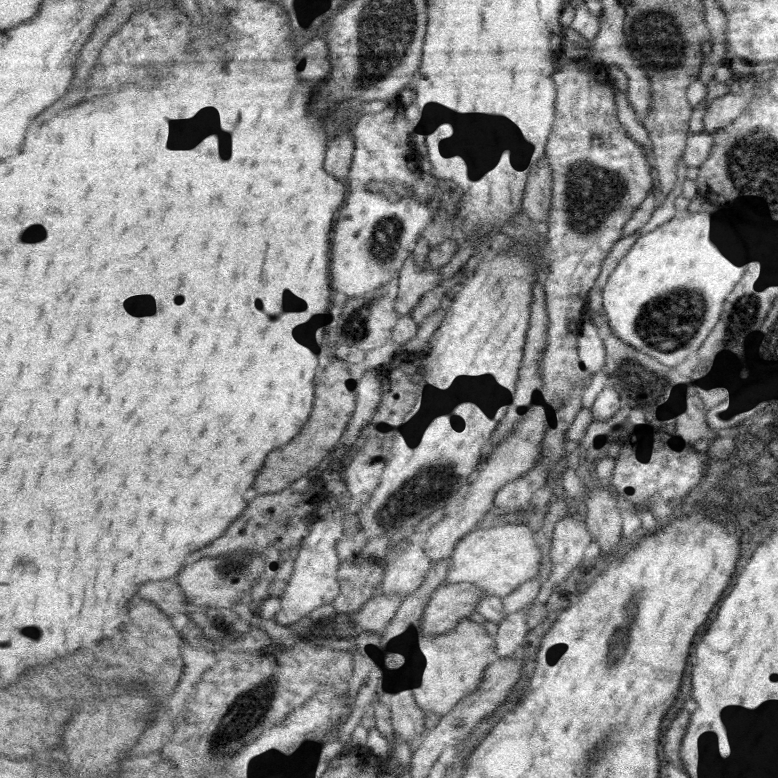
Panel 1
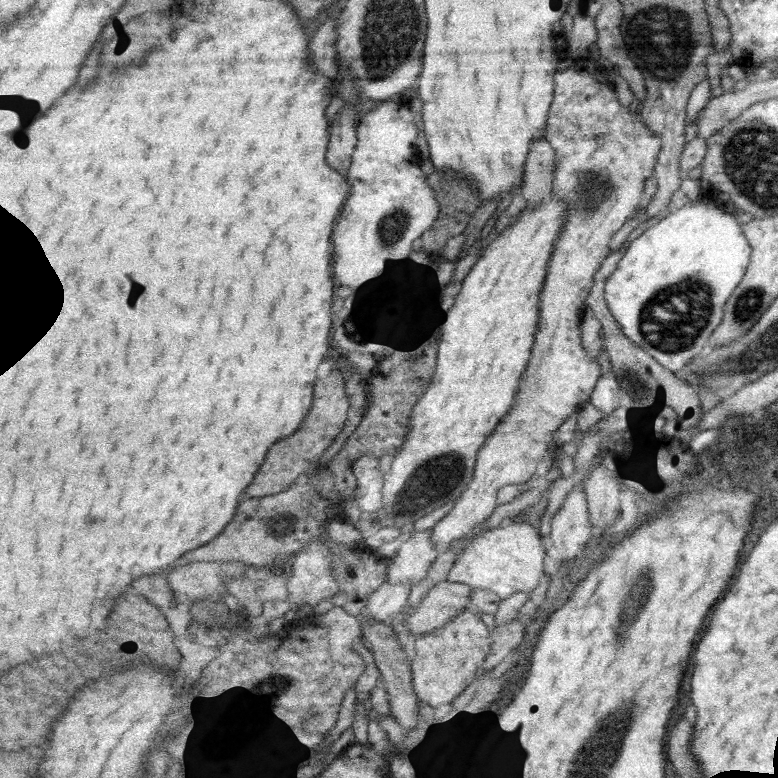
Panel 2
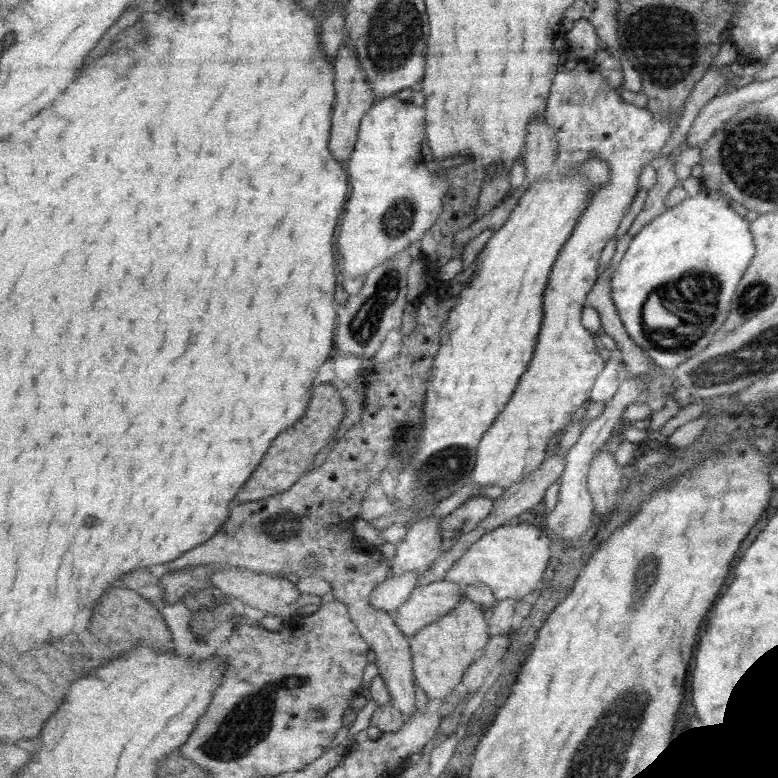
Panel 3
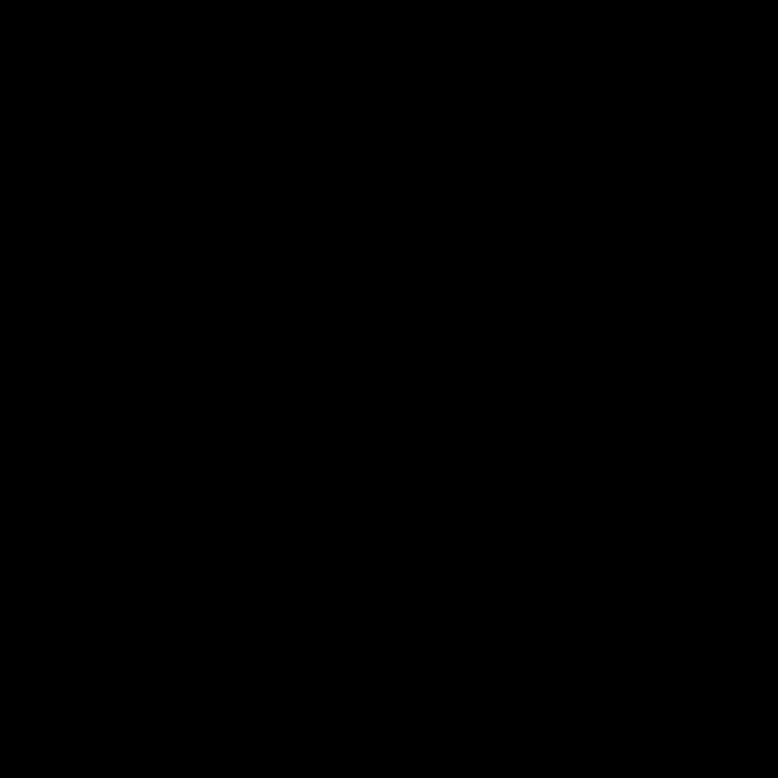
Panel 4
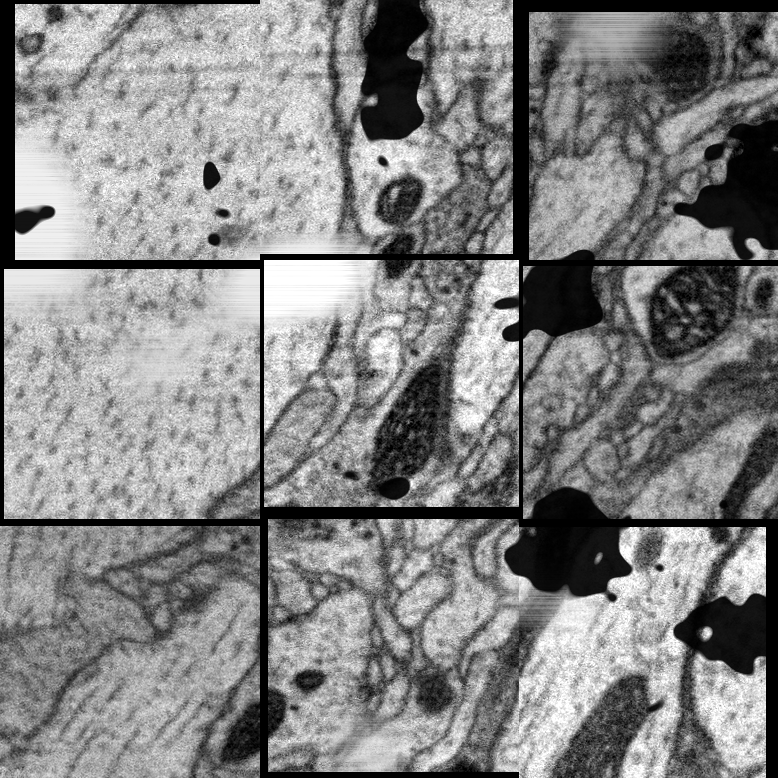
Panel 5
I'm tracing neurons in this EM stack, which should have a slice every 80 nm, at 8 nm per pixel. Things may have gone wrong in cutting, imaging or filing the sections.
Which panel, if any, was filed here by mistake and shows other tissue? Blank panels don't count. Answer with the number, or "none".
none

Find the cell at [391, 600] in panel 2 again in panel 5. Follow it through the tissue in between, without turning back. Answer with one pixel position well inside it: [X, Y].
[420, 562]

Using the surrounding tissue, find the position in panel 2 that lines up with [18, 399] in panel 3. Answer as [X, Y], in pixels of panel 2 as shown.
[18, 399]

